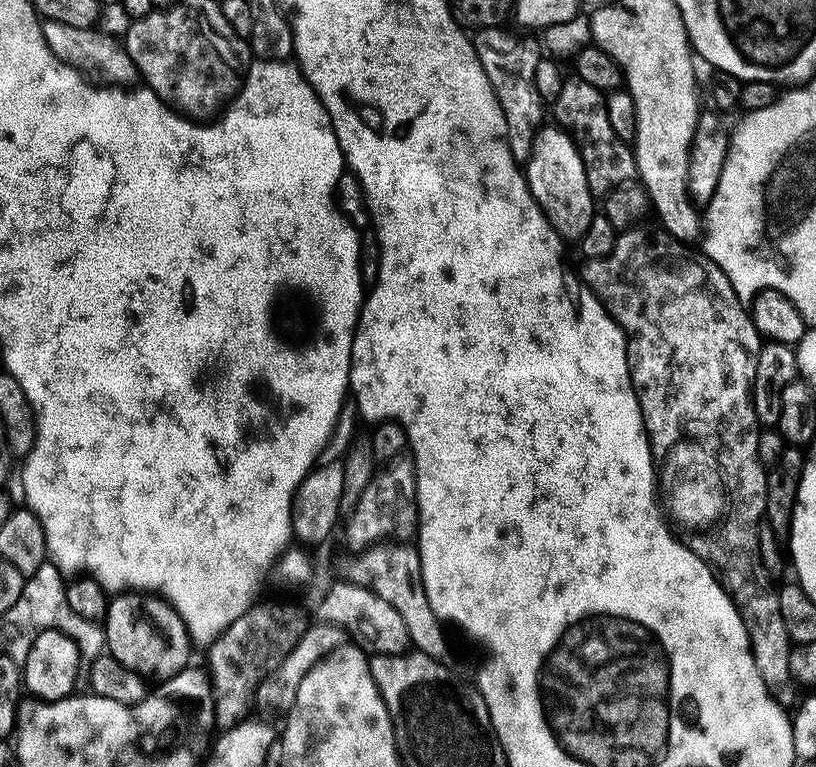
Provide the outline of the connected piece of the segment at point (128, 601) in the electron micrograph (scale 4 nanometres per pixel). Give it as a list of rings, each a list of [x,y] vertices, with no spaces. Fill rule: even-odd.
[[[121,592],[108,601],[108,613],[102,621],[107,655],[113,656],[126,670],[143,676],[145,681],[163,682],[189,667],[194,651],[188,627],[163,596],[147,592]]]

